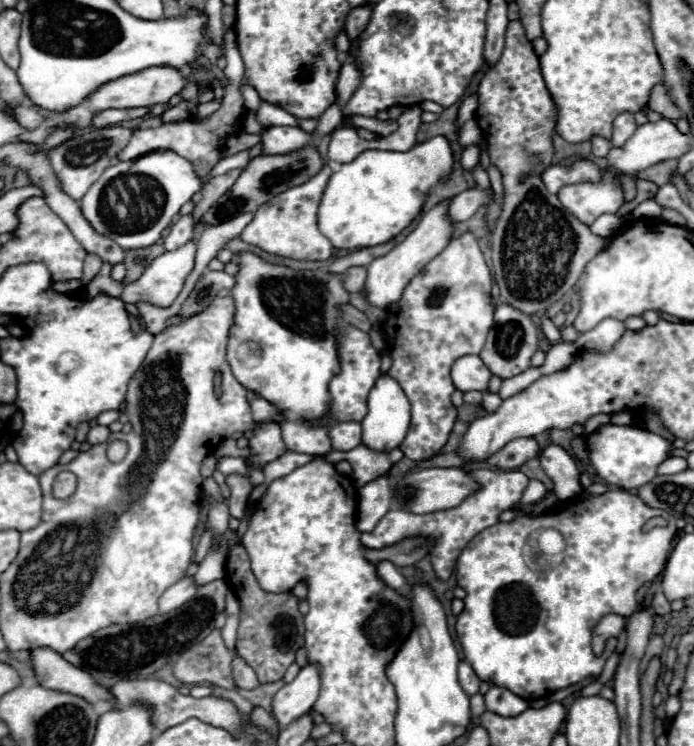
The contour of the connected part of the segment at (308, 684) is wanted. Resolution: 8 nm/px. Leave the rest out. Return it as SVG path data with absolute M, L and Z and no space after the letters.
M306 665L300 669L292 683L286 683L272 699L272 715L280 729L294 723L298 717L306 715L314 701L318 699L320 675L316 665Z

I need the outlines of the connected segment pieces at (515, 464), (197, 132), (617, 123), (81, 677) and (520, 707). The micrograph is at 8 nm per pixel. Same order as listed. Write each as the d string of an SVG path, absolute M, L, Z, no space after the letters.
M520 437L504 445L496 455L488 459L490 467L496 469L518 469L528 459L534 459L540 455L540 445L534 437Z
M228 31L224 35L226 39L226 69L224 69L224 75L228 79L228 83L224 85L224 99L220 103L220 109L214 111L210 117L190 117L190 119L184 119L184 121L176 121L176 123L162 123L160 127L154 127L154 129L138 129L126 149L122 149L122 153L118 153L118 159L120 161L130 161L130 159L138 159L154 149L170 149L174 153L178 153L180 157L188 159L192 165L194 165L194 171L198 173L198 177L206 177L210 173L210 169L220 161L220 151L222 151L222 145L226 143L226 139L234 133L240 131L240 125L242 125L242 117L246 113L244 109L244 97L240 93L240 85L242 85L242 77L244 77L244 63L240 59L240 53L238 53L238 47L236 47L236 35L234 31Z
M620 113L614 119L614 135L612 135L612 145L614 147L622 147L626 143L626 139L636 131L636 123L634 123L634 115L632 113Z
M32 649L32 667L36 671L36 681L42 687L72 693L90 703L96 703L100 699L110 701L106 687L98 685L90 673L70 665L52 649Z
M490 687L490 691L484 695L484 701L486 701L488 711L502 715L502 717L516 717L530 707L530 703L526 699L510 693L508 689L502 689L502 687Z

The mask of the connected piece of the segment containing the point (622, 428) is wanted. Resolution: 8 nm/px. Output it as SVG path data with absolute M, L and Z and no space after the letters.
M604 423L586 437L586 447L588 447L590 463L596 469L596 473L606 483L628 491L628 489L638 489L656 477L658 465L664 459L668 459L672 451L672 441L640 427Z

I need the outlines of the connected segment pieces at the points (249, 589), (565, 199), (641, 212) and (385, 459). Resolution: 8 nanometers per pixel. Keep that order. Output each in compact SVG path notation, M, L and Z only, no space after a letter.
M232 533L228 539L228 561L226 561L226 583L230 585L230 589L234 591L234 595L240 601L240 627L238 627L238 643L236 643L236 653L246 659L248 665L252 665L252 669L258 675L260 683L274 683L280 681L286 673L286 669L290 667L290 663L294 663L294 653L296 649L290 649L286 653L280 653L274 639L276 639L276 629L274 629L274 619L278 615L290 615L290 617L302 617L302 613L298 611L298 599L292 595L292 591L286 593L266 593L252 569L250 569L250 559L248 553L244 549L244 545L240 543L238 535Z
M608 171L600 183L566 185L560 189L558 199L586 225L592 225L594 219L604 213L616 213L624 205L622 189L614 183L614 175Z
M648 199L648 201L642 201L634 211L632 211L632 215L636 217L636 219L640 219L640 217L660 217L660 213L662 213L662 207L654 201L654 199Z
M358 445L350 451L332 449L322 457L326 461L330 461L332 465L336 465L338 461L348 461L352 465L352 477L354 477L356 487L362 487L362 485L370 483L372 479L386 475L390 471L390 467L404 457L404 453L400 449L394 449L390 453L376 453L364 445Z

